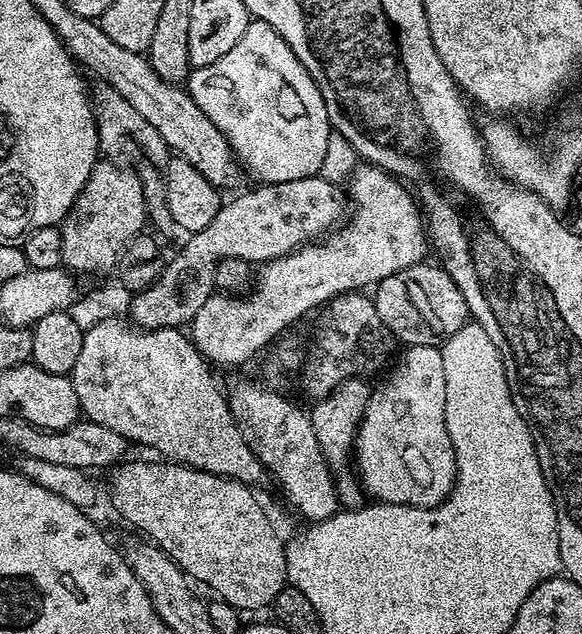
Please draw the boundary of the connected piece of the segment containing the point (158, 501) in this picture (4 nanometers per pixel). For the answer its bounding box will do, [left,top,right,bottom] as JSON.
[110,461,288,613]

